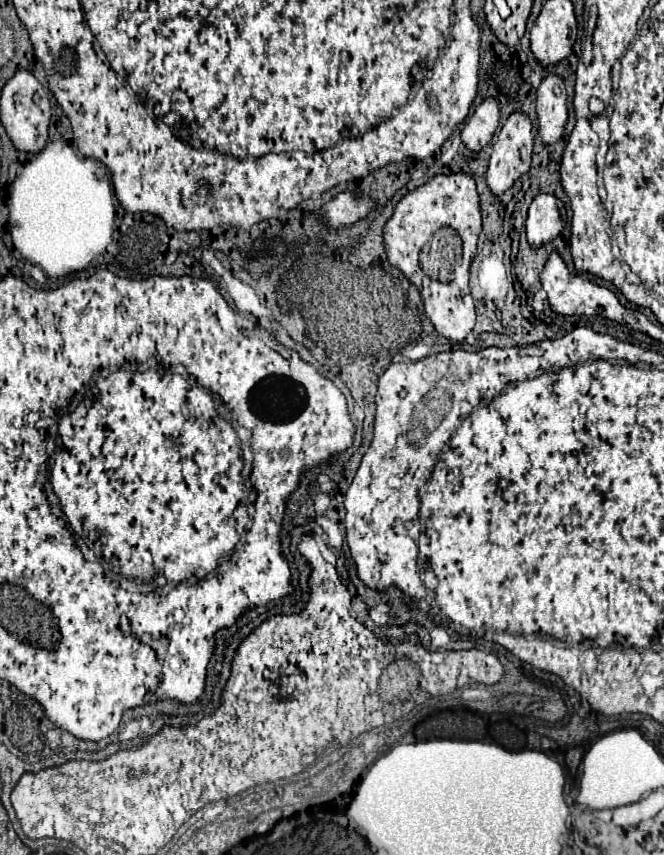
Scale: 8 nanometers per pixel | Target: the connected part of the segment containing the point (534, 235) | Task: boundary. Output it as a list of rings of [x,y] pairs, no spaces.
[[[537,195],[533,203],[529,205],[525,229],[527,229],[527,241],[531,247],[541,247],[549,241],[553,241],[565,221],[561,217],[563,201],[559,201],[555,195]]]

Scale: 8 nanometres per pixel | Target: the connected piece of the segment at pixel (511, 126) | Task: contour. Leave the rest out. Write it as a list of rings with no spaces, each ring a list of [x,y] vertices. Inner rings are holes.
[[[513,113],[501,127],[493,153],[489,159],[489,169],[485,173],[487,187],[493,195],[501,195],[513,187],[513,183],[529,171],[531,165],[531,121],[525,113]]]

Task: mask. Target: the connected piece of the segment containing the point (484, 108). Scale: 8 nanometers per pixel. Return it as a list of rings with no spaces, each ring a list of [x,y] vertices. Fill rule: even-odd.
[[[497,99],[483,101],[467,125],[461,131],[461,141],[469,151],[481,151],[491,143],[491,137],[499,125],[499,103]]]

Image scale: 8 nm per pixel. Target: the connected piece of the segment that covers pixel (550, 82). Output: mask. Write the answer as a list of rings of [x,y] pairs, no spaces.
[[[547,75],[537,89],[537,125],[539,137],[545,145],[553,145],[561,139],[567,121],[567,91],[557,75]]]

